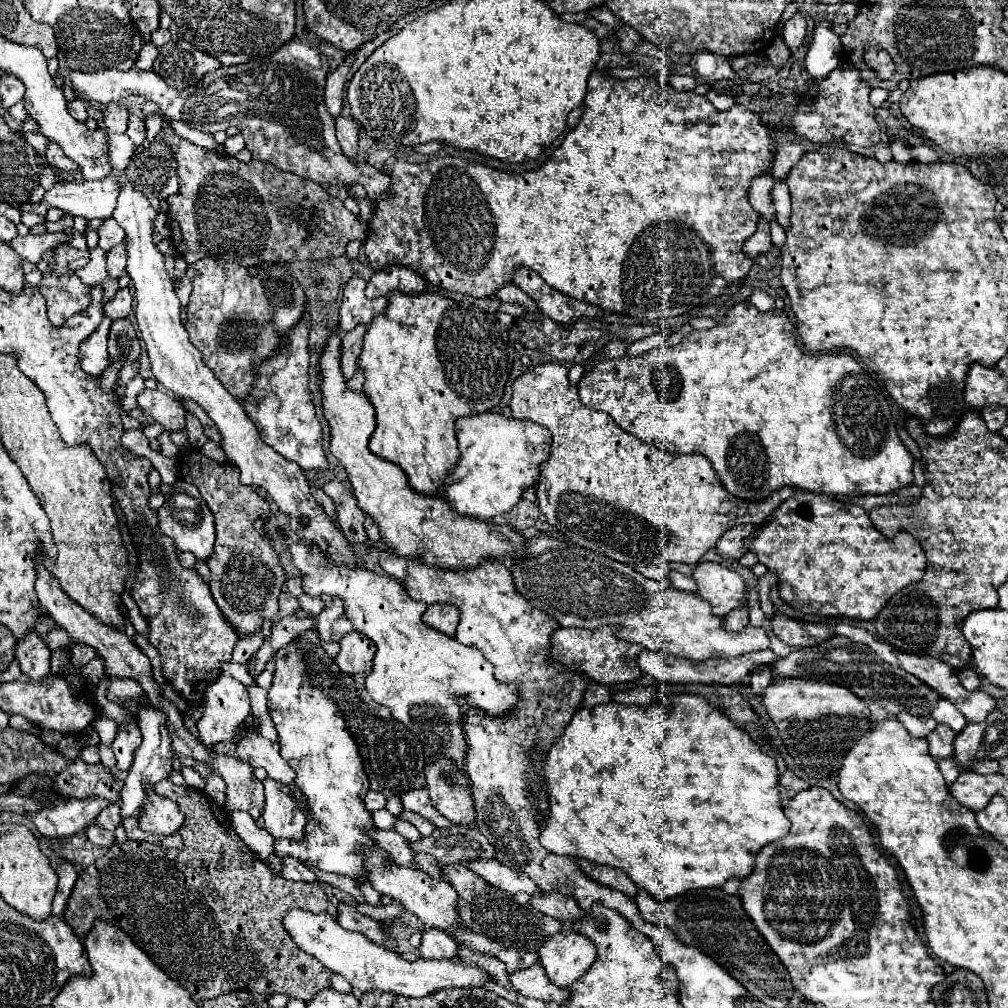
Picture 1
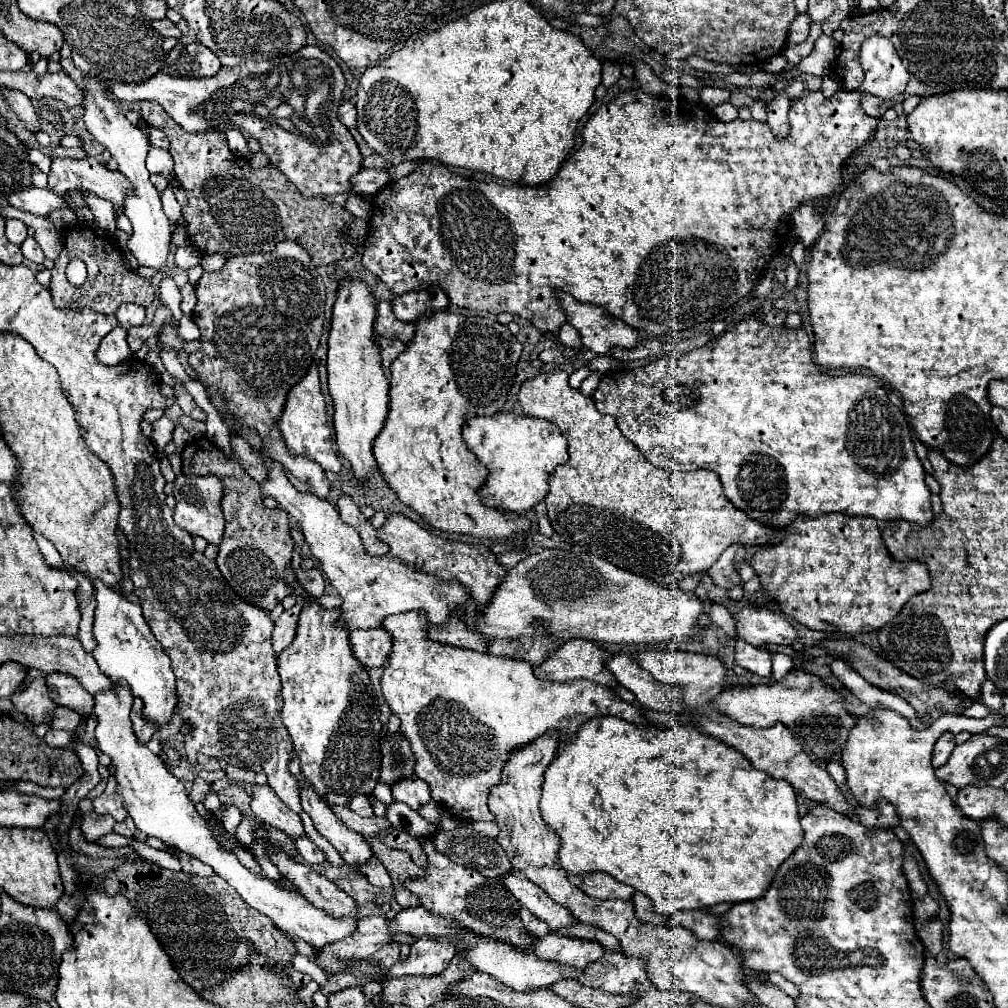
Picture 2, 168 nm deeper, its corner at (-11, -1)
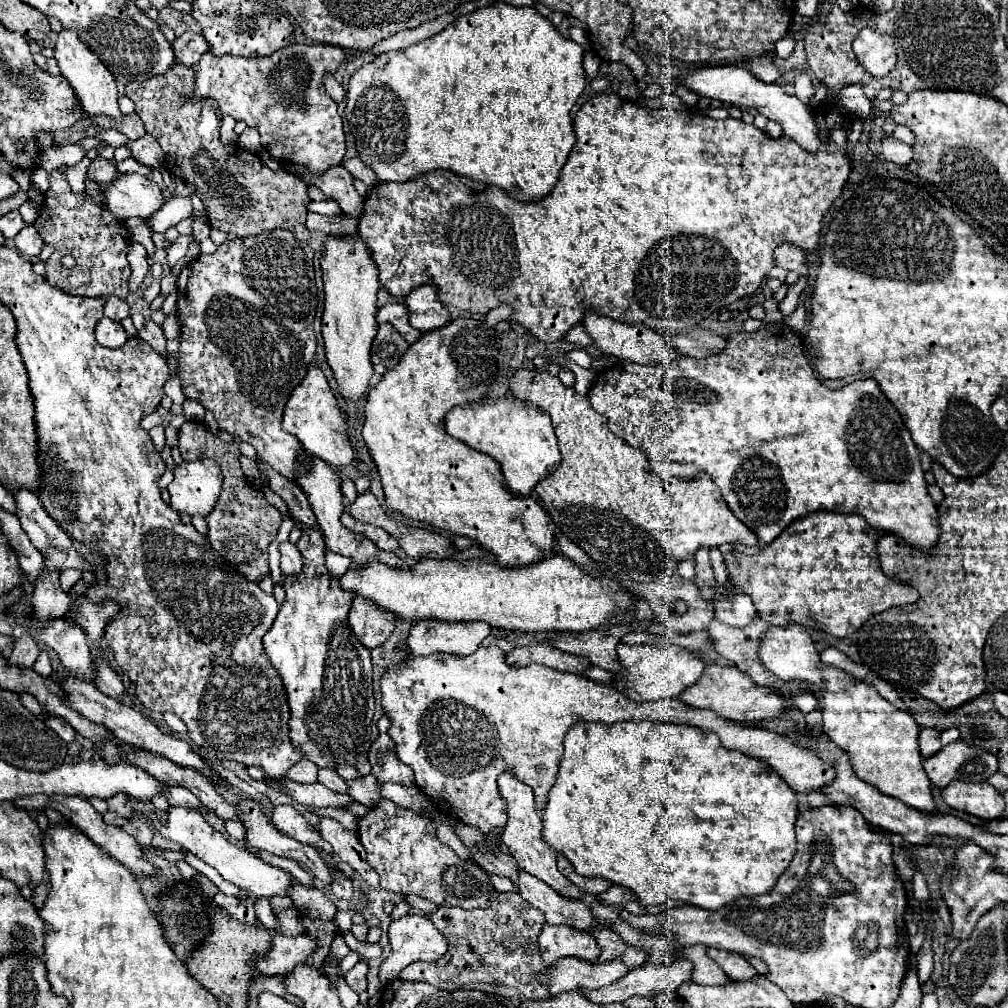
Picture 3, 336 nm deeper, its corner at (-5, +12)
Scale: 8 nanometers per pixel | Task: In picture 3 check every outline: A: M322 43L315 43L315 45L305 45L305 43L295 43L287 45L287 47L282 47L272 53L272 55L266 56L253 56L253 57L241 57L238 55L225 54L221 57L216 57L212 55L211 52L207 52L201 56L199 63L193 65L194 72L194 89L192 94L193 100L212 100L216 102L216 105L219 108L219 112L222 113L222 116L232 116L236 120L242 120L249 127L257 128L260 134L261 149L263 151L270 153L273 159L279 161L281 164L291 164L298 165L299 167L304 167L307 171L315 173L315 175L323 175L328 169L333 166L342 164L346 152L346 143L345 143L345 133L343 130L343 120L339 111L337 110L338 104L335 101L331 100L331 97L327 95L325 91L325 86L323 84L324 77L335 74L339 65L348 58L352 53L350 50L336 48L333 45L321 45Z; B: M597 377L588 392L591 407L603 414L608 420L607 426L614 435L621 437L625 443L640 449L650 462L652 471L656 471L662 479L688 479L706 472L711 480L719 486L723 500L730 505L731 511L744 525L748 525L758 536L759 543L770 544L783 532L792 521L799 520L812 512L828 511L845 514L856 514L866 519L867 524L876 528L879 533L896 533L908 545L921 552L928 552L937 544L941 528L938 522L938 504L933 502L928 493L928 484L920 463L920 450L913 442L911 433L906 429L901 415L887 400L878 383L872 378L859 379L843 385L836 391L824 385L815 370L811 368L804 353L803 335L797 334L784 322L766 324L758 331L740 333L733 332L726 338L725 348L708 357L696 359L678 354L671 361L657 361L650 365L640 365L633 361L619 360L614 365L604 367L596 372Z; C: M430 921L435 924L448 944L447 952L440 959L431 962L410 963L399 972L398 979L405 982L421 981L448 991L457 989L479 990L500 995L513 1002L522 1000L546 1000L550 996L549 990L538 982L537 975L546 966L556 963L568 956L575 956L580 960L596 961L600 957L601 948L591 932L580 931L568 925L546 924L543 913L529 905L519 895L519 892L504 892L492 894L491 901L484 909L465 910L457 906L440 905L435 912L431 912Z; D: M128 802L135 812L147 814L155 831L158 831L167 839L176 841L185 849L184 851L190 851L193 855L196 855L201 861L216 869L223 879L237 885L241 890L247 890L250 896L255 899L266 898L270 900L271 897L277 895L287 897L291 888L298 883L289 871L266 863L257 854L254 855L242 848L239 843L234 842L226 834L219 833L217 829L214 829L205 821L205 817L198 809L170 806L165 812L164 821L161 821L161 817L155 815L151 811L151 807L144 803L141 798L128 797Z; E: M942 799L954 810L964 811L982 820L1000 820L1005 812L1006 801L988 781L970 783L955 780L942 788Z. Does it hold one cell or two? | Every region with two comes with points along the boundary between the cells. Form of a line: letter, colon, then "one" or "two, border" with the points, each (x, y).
A: one
B: one
C: two, border (546, 924), (541, 928), (537, 937), (539, 955), (546, 965)
D: one
E: one

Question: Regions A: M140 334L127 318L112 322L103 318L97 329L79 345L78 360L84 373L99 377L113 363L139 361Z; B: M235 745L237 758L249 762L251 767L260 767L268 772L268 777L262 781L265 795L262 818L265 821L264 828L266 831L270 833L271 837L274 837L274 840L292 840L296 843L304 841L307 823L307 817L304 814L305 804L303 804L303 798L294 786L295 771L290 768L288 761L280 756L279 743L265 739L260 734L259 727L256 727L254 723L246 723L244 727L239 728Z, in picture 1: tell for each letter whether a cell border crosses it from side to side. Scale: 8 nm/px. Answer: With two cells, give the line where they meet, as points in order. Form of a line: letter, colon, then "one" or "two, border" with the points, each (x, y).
A: two, border (112, 322), (108, 329), (106, 342), (108, 359), (111, 363)
B: two, border (268, 777), (270, 776), (283, 782), (303, 809)

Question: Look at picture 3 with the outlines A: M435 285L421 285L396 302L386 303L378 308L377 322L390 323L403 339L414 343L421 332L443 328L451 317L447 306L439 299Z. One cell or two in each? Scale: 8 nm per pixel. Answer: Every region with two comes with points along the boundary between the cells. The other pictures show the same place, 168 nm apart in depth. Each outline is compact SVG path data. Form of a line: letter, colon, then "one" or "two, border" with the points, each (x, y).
A: two, border (402, 300), (407, 310), (407, 320), (420, 332)

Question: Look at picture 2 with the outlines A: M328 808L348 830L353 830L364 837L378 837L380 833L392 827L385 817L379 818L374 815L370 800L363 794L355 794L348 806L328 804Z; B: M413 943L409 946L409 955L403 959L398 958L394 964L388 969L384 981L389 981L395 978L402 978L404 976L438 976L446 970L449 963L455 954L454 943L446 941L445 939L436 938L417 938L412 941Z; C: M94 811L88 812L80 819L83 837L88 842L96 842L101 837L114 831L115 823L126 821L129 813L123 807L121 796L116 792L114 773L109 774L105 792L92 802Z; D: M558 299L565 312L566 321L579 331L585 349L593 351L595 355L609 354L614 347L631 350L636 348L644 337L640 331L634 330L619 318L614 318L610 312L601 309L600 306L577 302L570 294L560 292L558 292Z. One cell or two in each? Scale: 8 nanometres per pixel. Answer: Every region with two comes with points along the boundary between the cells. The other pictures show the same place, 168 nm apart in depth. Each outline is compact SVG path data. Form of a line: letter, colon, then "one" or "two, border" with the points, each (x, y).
A: two, border (347, 807), (360, 815), (374, 815)
B: one
C: two, border (93, 811), (99, 814), (109, 814), (116, 822)
D: one

